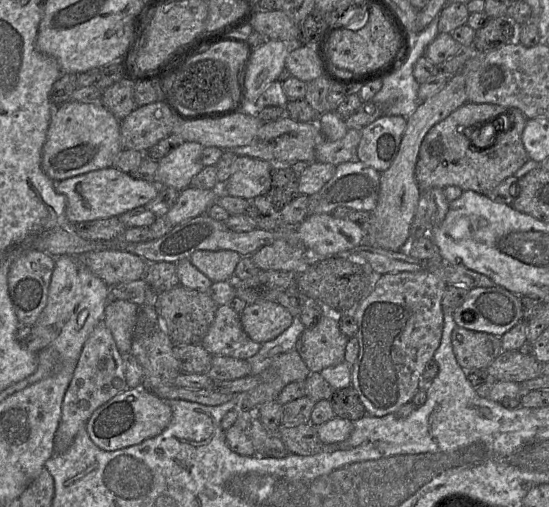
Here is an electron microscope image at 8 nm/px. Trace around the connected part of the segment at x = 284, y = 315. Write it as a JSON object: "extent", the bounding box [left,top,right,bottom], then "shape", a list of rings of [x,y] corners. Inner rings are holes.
{"extent":[241,301,294,344],"shape":[[[277,301],[248,304],[241,313],[241,323],[248,336],[263,344],[275,339],[293,322],[294,316]]]}

